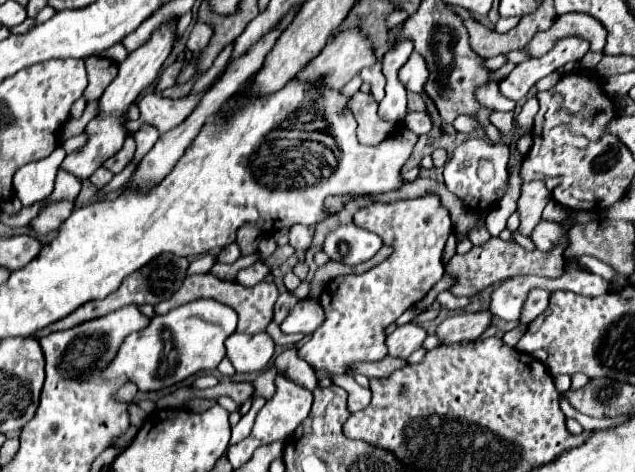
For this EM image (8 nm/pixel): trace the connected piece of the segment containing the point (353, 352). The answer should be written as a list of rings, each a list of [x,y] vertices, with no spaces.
[[[424,195],[424,197],[416,197],[416,199],[400,199],[400,201],[388,203],[388,205],[368,205],[354,215],[354,223],[362,229],[370,229],[372,233],[380,235],[384,239],[384,245],[394,247],[394,253],[386,261],[378,263],[376,267],[368,269],[362,275],[336,277],[330,283],[328,295],[324,299],[320,299],[320,305],[326,311],[326,321],[312,335],[312,339],[298,349],[298,355],[300,355],[300,359],[308,361],[314,369],[326,369],[330,375],[346,373],[346,369],[352,363],[380,361],[386,357],[388,349],[386,349],[384,329],[390,323],[394,323],[410,305],[424,299],[426,293],[442,279],[442,275],[444,275],[442,253],[444,253],[446,239],[454,231],[450,215],[440,205],[440,199],[436,195]]]

